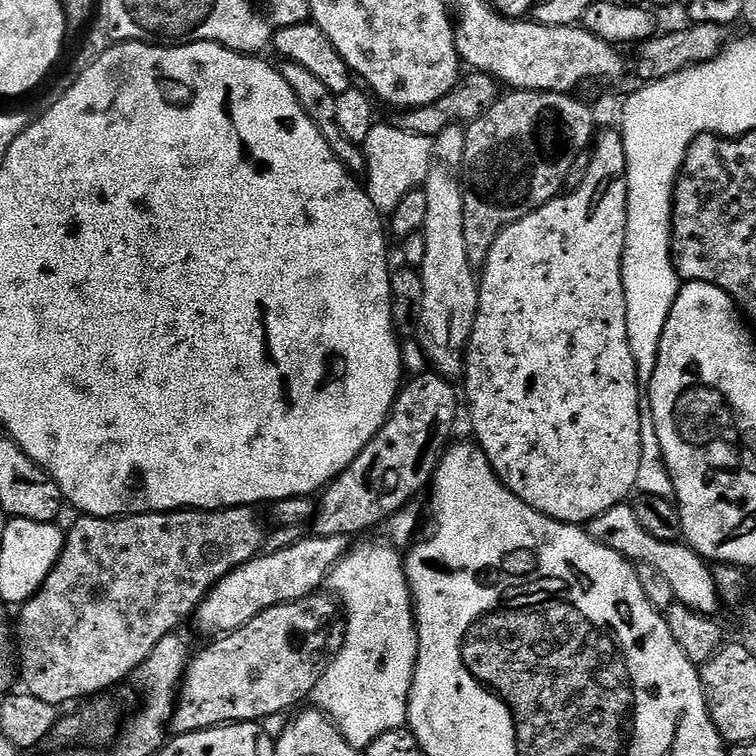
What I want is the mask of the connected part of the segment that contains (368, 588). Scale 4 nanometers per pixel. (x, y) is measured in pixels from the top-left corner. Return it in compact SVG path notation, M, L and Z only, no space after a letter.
M360 544L357 548L355 545L328 574L327 587L332 587L333 593L340 592L338 600L342 605L342 616L344 612L348 619L348 633L340 653L333 660L331 657L321 671L318 686L314 686L310 697L311 703L336 723L342 738L357 750L368 748L382 738L382 734L407 725L408 699L418 658L416 614L412 611L412 592L404 573L404 561L395 547L384 544Z

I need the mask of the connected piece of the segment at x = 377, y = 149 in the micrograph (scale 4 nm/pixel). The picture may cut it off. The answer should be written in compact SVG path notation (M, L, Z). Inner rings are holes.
M378 122L370 134L366 134L366 142L362 145L368 176L366 191L370 202L374 202L380 213L391 214L394 206L398 206L406 194L417 191L423 185L430 163L432 142L431 136L406 134L406 130L398 130L390 122Z

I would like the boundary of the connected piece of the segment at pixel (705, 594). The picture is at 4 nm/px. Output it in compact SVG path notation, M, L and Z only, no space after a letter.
M625 502L606 510L606 514L598 514L598 518L588 521L586 531L602 546L614 550L620 556L625 556L636 564L654 566L670 581L677 601L692 608L696 612L716 614L722 608L715 580L712 577L713 569L704 565L705 557L695 547L684 542L666 542L646 534L642 522L634 514L631 503Z

